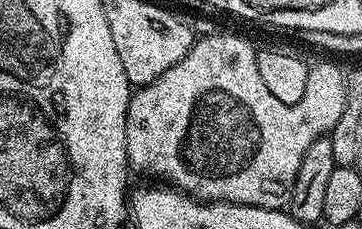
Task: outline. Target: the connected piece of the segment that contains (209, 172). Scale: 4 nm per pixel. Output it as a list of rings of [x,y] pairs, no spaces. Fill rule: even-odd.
[[[206,35],[195,38],[188,53],[168,73],[156,77],[156,81],[147,87],[139,87],[130,96],[128,113],[126,114],[126,162],[131,168],[143,171],[146,175],[155,175],[155,180],[169,185],[179,191],[185,191],[193,199],[200,199],[212,203],[239,203],[249,207],[263,207],[273,211],[285,208],[292,197],[292,189],[296,185],[296,173],[300,173],[300,161],[304,161],[304,153],[308,153],[308,145],[312,141],[329,136],[336,121],[340,121],[340,113],[344,113],[346,104],[346,71],[338,68],[334,63],[318,63],[310,67],[308,85],[304,89],[304,97],[296,101],[296,105],[284,105],[264,85],[258,68],[258,51],[242,35]]]

